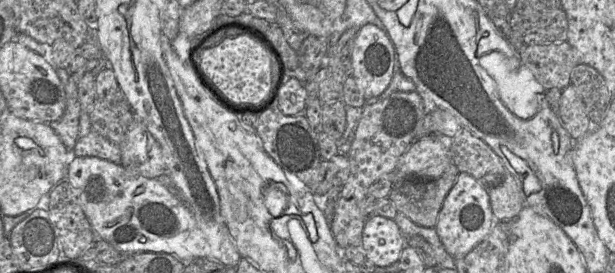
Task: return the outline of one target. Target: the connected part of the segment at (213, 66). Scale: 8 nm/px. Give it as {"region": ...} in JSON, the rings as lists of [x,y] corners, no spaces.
{"region":[[[218,33],[196,53],[195,60],[206,77],[235,105],[259,106],[268,100],[274,87],[271,53],[256,39],[235,34]]]}

